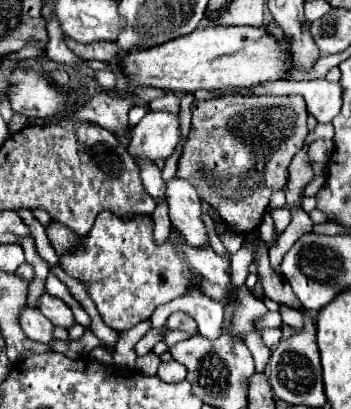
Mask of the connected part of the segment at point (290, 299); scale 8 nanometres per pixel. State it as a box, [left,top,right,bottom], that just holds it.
[254,247,304,311]

